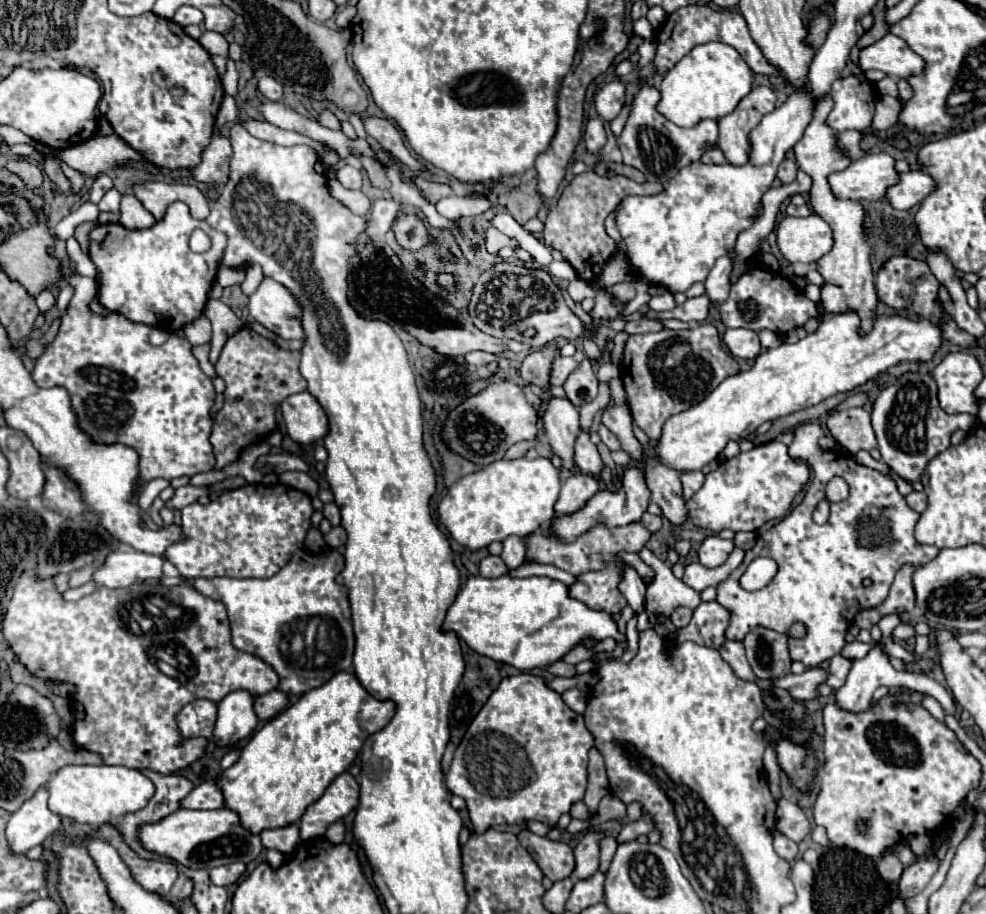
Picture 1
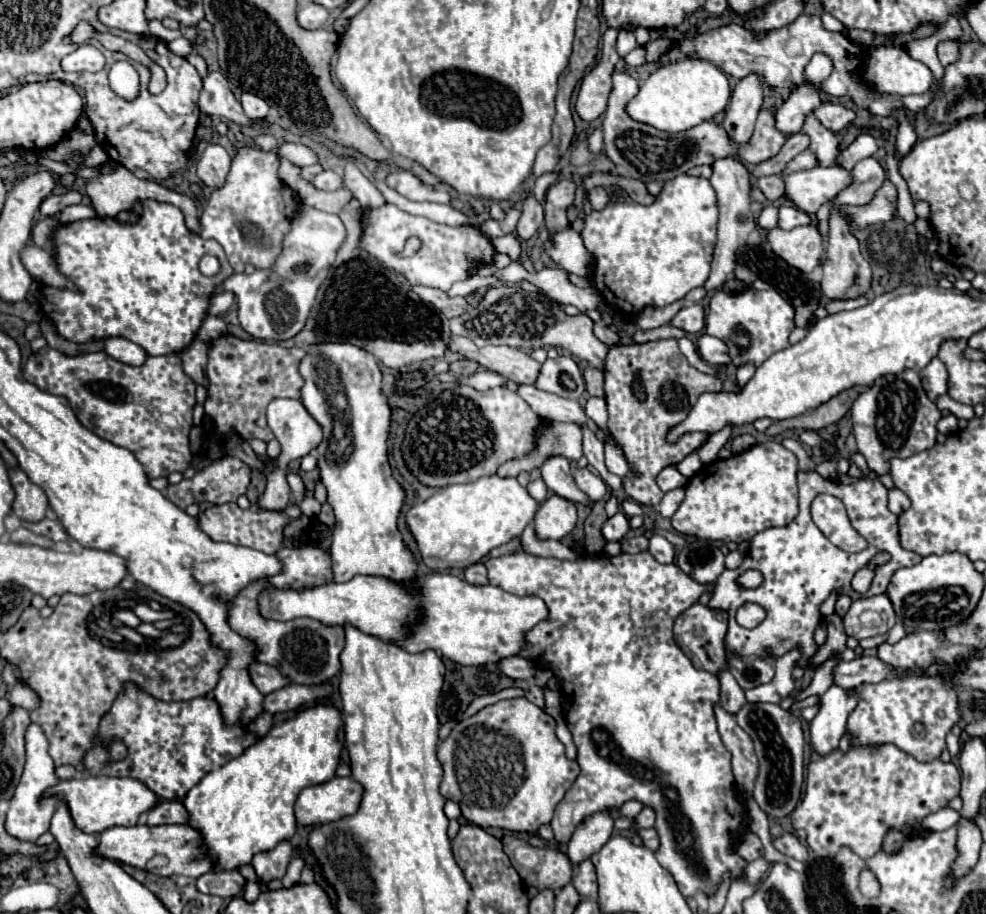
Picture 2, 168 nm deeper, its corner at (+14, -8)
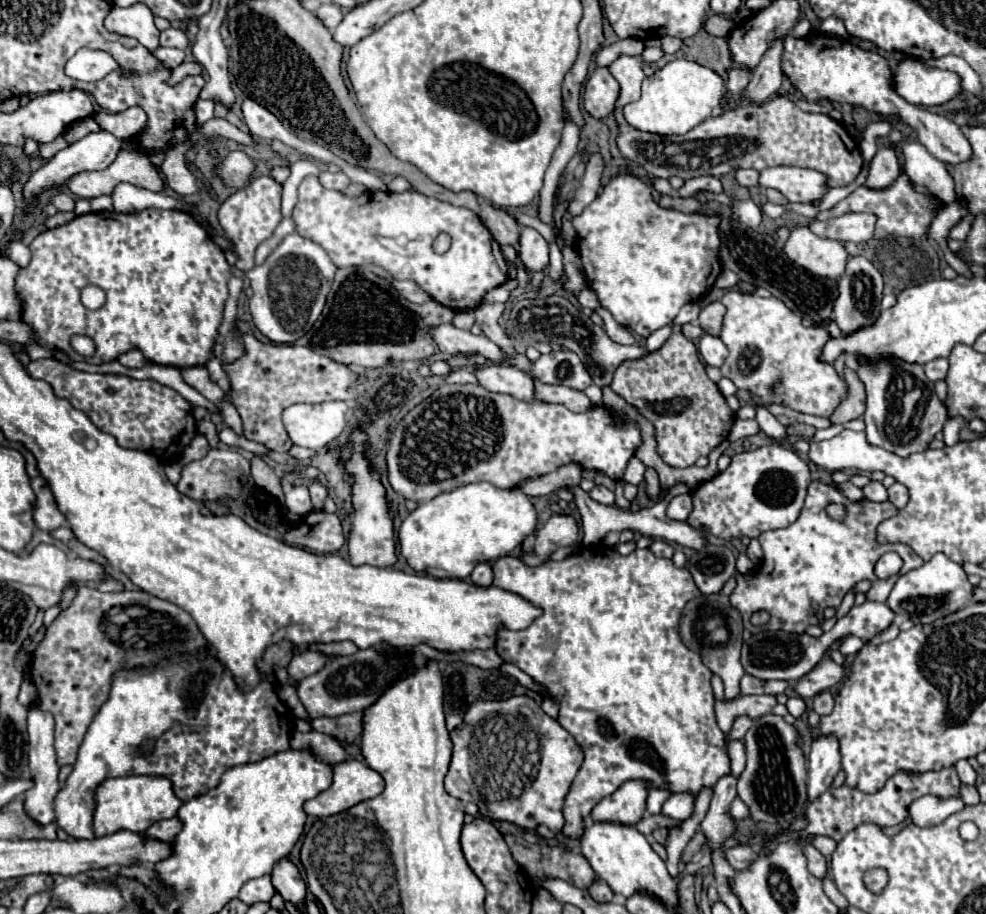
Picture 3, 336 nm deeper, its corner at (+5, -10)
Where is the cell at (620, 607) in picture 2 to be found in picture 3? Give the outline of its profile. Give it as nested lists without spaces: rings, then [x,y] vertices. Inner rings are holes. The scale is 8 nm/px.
[[[597,544],[597,546],[585,548],[577,554],[561,560],[561,562],[547,562],[547,564],[537,566],[537,568],[529,568],[529,566],[521,564],[521,560],[515,558],[515,556],[505,556],[505,558],[499,558],[493,564],[493,574],[495,574],[493,586],[501,586],[503,590],[509,590],[509,592],[525,598],[527,602],[531,602],[533,606],[543,610],[541,618],[537,618],[525,630],[509,630],[509,628],[501,626],[497,630],[497,644],[495,644],[497,654],[503,658],[503,662],[511,662],[511,664],[519,666],[525,674],[529,674],[535,680],[535,684],[539,684],[547,690],[547,694],[559,704],[557,722],[575,738],[575,742],[585,752],[585,760],[583,760],[583,764],[581,764],[581,768],[579,768],[579,772],[577,772],[577,776],[571,784],[571,790],[565,798],[565,804],[563,804],[563,816],[565,816],[563,834],[565,836],[569,836],[569,838],[581,836],[581,820],[585,820],[585,816],[591,814],[593,806],[601,798],[613,794],[629,778],[645,778],[655,788],[669,788],[671,792],[699,794],[699,790],[703,786],[713,786],[725,772],[731,772],[729,756],[725,752],[725,734],[717,728],[717,722],[715,722],[713,690],[711,690],[711,684],[709,684],[711,670],[705,668],[705,664],[701,662],[701,656],[697,656],[697,652],[691,652],[689,648],[685,648],[685,644],[679,638],[679,618],[681,618],[681,612],[683,612],[685,604],[689,600],[701,596],[701,592],[695,586],[695,582],[693,582],[687,568],[677,568],[671,560],[657,558],[649,548],[635,550],[629,556],[621,556],[615,548]]]

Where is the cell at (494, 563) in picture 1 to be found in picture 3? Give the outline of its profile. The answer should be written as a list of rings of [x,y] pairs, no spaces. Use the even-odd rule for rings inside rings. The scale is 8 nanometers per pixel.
[[[477,564],[471,572],[471,580],[477,586],[491,586],[493,582],[493,572],[491,572],[491,564]]]

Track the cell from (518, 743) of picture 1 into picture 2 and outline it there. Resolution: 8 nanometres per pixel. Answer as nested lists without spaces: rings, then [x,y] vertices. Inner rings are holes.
[[[528,698],[500,700],[458,722],[450,736],[438,746],[438,760],[444,768],[440,794],[446,800],[460,804],[462,816],[480,828],[536,834],[542,824],[550,824],[556,804],[566,796],[580,774],[580,766],[570,762],[564,750],[564,744],[556,738],[556,720],[550,714],[532,704]]]

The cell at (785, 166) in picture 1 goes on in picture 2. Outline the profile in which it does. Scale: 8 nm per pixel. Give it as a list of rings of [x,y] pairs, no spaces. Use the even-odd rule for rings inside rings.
[[[778,174],[774,176],[762,176],[758,178],[758,184],[760,184],[760,190],[764,192],[764,196],[770,200],[770,202],[776,202],[784,196],[784,182]]]

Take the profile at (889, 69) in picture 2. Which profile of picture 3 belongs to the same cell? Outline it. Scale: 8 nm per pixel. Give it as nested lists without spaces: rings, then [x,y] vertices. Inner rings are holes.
[[[905,58],[895,68],[895,88],[909,104],[939,106],[957,98],[963,90],[961,76],[949,70],[927,68],[915,58]]]

